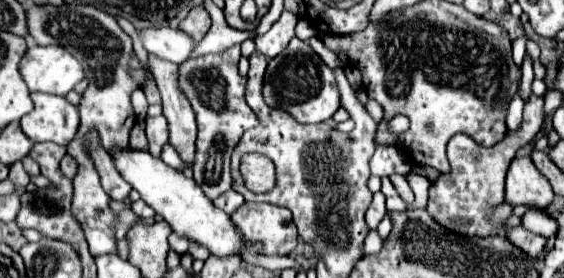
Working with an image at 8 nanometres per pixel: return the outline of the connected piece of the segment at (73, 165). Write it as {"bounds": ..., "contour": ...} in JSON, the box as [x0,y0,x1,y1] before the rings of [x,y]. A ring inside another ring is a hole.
{"bounds":[60,155,78,179],"contour":[[[64,155],[62,163],[60,163],[60,169],[62,169],[62,173],[64,173],[68,179],[74,179],[74,175],[76,175],[76,171],[78,171],[78,163],[74,161],[72,155]]]}

